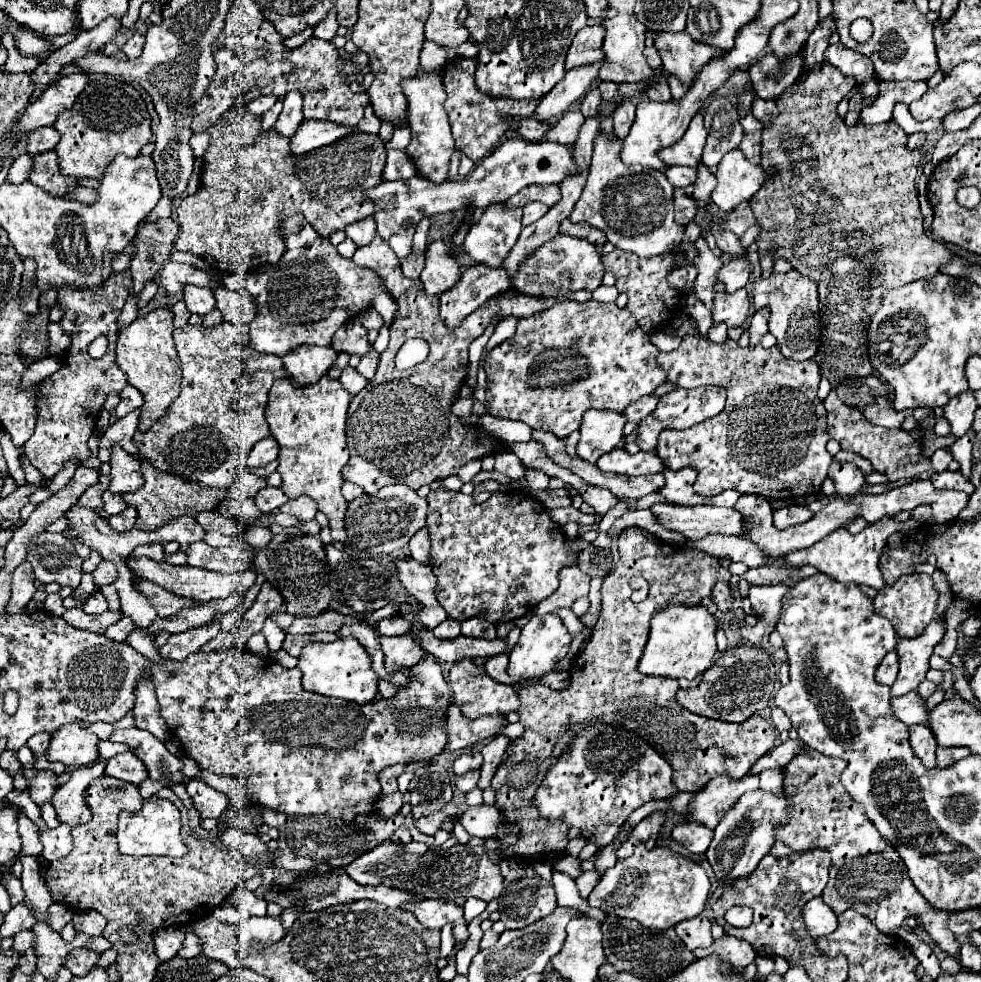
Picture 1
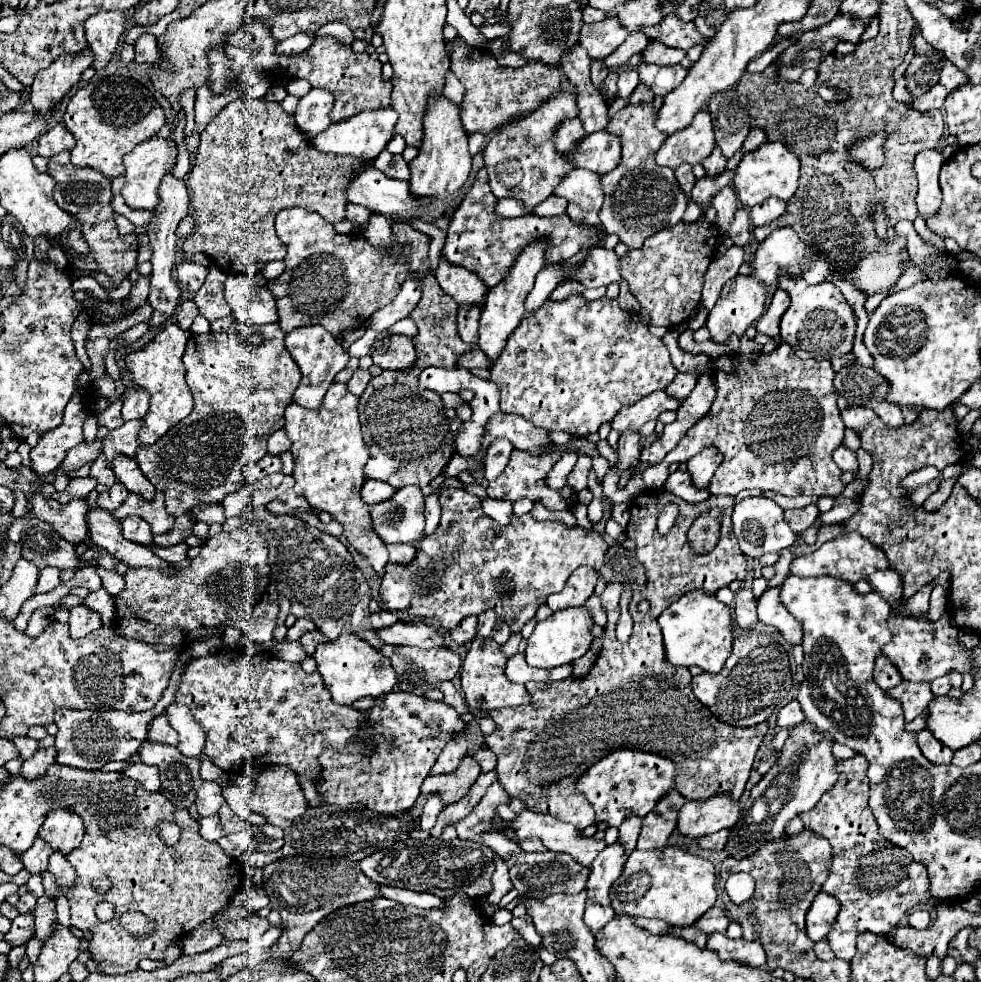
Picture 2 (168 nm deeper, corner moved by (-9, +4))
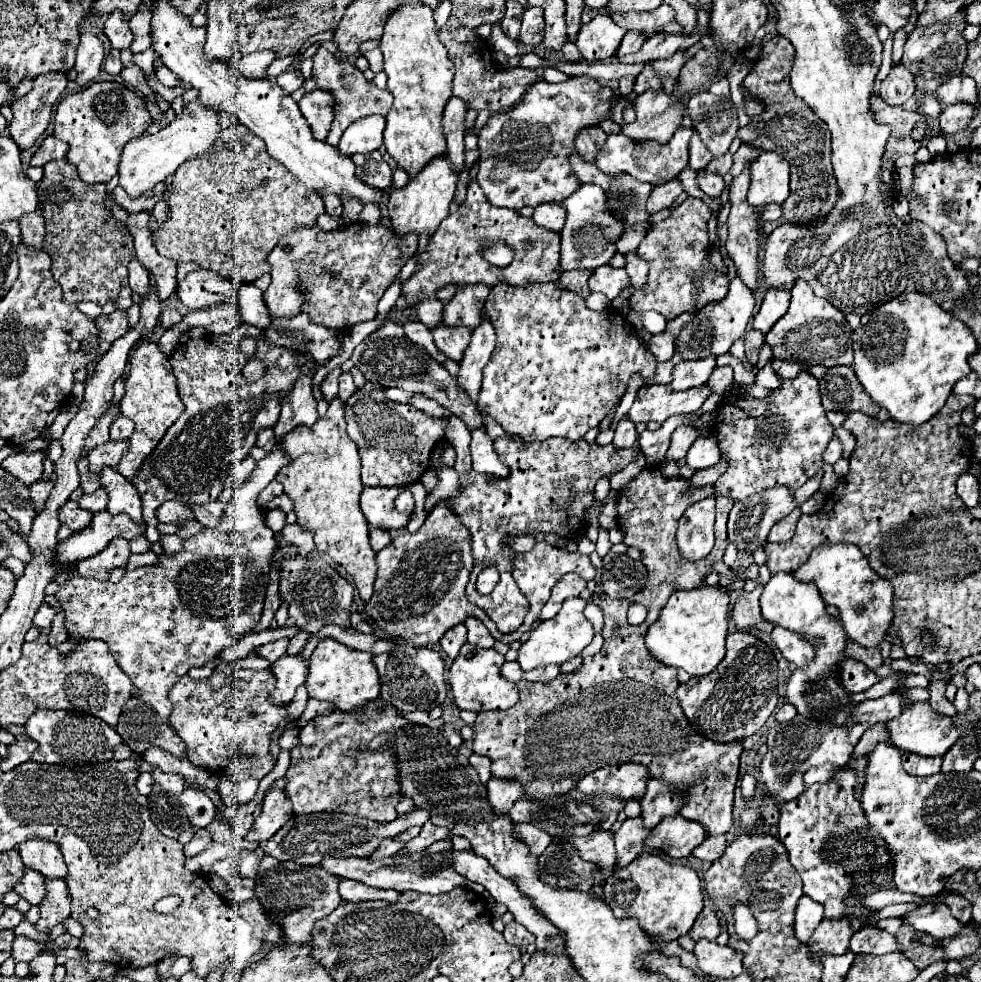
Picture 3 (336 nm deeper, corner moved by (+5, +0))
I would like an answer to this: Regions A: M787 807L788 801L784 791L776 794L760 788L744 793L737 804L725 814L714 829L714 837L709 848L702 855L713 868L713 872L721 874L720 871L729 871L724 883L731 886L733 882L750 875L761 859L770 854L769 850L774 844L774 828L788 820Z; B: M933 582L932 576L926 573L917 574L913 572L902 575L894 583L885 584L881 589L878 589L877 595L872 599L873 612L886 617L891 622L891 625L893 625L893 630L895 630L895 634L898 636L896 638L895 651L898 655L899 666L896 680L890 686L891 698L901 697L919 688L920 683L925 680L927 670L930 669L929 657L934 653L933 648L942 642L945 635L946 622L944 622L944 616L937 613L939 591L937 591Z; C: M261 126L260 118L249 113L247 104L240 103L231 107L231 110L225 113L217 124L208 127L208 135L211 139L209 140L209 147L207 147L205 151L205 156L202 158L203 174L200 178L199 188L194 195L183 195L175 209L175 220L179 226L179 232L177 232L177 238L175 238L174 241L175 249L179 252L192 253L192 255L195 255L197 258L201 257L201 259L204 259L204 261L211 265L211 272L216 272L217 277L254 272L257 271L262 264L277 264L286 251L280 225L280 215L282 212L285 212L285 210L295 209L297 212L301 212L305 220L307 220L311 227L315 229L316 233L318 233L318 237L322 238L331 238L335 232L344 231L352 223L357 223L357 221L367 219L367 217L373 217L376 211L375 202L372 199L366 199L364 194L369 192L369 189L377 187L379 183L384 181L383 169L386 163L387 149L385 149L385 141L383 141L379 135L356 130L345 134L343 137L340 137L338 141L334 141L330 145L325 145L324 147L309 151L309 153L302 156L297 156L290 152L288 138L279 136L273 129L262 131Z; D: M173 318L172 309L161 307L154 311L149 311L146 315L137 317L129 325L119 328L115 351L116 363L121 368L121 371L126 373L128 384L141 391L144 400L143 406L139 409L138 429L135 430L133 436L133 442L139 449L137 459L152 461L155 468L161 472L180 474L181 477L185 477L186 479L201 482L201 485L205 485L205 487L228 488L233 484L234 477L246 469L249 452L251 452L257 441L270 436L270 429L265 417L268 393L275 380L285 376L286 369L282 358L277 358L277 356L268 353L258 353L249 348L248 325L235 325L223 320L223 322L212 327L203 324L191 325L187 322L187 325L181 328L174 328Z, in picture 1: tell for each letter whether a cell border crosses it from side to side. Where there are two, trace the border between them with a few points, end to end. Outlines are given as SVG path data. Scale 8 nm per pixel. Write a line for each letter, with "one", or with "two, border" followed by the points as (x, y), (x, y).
A: one
B: two, border (943, 622), (933, 621), (920, 635), (914, 638), (898, 636)
C: one
D: two, border (174, 328), (171, 334), (181, 370), (179, 392), (149, 428), (138, 429)

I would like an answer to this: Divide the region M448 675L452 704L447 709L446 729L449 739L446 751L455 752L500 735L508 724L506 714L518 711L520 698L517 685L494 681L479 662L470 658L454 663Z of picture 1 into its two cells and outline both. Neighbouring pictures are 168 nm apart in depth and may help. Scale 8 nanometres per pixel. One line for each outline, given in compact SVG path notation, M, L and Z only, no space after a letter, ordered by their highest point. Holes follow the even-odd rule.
M461 659L458 663L453 664L448 675L448 683L450 683L450 691L452 691L452 704L457 705L457 708L468 719L518 711L520 698L517 685L511 686L494 681L476 660Z
M451 704L447 709L446 729L449 739L446 751L455 752L481 741L492 740L500 735L507 724L506 714L495 713L477 719L468 719L457 705Z

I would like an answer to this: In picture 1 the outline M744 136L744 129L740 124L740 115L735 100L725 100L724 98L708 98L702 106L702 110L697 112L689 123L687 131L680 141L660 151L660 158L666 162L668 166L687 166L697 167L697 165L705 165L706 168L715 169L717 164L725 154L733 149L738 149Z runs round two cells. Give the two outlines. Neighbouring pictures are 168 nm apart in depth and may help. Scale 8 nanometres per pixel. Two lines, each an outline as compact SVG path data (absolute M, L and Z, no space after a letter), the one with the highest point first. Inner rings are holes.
M708 98L701 110L707 130L702 165L715 169L725 154L738 149L744 136L735 100Z
M697 112L680 141L660 151L660 158L668 166L697 167L702 164L707 130L702 112Z

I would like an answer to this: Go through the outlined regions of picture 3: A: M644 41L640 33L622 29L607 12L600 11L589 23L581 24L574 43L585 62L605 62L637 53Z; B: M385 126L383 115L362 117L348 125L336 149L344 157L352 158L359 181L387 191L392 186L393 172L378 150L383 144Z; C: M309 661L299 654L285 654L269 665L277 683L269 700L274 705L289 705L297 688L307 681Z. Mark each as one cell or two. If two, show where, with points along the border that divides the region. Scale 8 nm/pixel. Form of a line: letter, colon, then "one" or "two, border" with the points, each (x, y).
A: two, border (627, 31), (618, 46), (610, 60)
B: two, border (377, 150), (356, 153), (350, 157)
C: one

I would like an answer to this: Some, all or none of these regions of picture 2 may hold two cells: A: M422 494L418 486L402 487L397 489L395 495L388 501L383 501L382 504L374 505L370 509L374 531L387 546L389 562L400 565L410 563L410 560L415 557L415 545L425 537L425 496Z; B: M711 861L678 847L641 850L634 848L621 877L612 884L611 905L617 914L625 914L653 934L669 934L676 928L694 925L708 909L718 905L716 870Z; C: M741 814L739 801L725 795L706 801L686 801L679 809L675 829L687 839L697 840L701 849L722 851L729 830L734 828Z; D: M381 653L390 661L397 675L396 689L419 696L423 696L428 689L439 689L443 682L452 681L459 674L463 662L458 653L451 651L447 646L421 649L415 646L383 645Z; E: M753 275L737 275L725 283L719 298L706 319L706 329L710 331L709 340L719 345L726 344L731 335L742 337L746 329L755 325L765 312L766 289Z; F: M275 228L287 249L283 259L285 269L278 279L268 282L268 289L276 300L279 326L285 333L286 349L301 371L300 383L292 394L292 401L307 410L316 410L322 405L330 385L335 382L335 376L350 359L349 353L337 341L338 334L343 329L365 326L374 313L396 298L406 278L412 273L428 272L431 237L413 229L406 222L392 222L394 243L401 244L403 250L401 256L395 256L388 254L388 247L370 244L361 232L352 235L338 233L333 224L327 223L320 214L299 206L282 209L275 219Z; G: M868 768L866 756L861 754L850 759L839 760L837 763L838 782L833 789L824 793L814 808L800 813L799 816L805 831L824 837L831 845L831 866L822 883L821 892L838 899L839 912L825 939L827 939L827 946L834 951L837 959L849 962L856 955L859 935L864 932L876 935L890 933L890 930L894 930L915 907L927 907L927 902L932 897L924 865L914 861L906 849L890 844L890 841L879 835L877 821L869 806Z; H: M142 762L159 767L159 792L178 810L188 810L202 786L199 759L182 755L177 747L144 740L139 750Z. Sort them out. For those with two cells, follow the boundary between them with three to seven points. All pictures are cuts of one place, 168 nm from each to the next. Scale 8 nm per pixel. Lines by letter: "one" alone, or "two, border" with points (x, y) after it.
A: two, border (386, 545), (405, 542), (414, 545)
B: two, border (631, 916), (663, 919), (674, 926)
C: two, border (728, 830), (720, 829), (709, 835), (701, 836), (697, 840)
D: one
E: one
F: two, border (285, 333), (299, 326), (319, 323), (337, 337)
G: one
H: one

